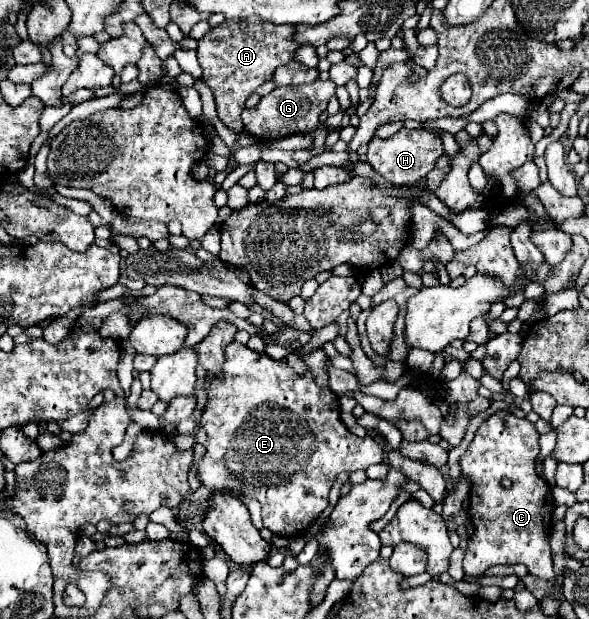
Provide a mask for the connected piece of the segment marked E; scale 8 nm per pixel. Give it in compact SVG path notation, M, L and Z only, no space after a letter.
M231 342L225 348L225 368L223 368L223 380L215 380L209 388L209 398L207 398L207 410L203 412L199 424L207 434L207 446L205 446L205 456L201 458L201 462L197 462L197 478L201 482L201 486L209 488L209 490L221 490L221 488L229 488L235 494L243 494L249 498L257 498L261 502L263 508L263 526L269 528L273 534L277 536L285 536L285 538L295 538L295 536L303 536L309 528L309 524L327 508L329 504L329 490L335 482L335 478L341 472L353 472L353 470L367 470L371 464L379 464L385 458L385 450L383 446L373 438L373 436L365 436L359 438L355 434L351 434L339 418L339 398L329 390L329 388L321 388L315 384L313 372L307 370L303 376L297 374L285 360L273 360L267 354L259 354L249 350L247 346L239 344L239 342Z

